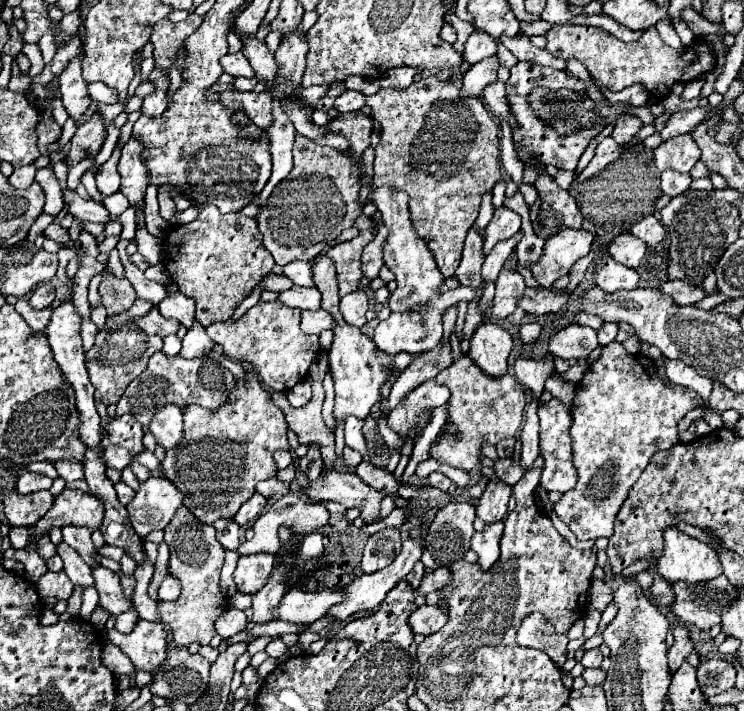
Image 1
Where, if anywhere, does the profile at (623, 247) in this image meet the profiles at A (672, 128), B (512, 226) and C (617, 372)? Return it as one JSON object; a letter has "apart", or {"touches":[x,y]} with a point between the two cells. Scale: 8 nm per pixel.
{"A":"apart","B":"apart","C":"apart"}

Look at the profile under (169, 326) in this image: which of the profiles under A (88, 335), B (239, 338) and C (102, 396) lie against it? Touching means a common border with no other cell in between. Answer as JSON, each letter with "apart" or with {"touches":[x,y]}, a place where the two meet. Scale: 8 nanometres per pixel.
{"A":"apart","B":"apart","C":{"touches":[148,333]}}

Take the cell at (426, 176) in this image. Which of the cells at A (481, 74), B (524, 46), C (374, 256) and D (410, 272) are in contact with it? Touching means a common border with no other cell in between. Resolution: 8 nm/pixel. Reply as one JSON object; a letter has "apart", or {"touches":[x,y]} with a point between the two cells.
{"A":{"touches":[466,93]},"B":"apart","C":"apart","D":{"touches":[413,225]}}

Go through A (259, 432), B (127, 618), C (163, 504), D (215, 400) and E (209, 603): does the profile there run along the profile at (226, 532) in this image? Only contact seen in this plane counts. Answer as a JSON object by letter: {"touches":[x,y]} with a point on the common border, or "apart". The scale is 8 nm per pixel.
{"A":{"touches":[222,517]},"B":"apart","C":"apart","D":"apart","E":{"touches":[217,538]}}

